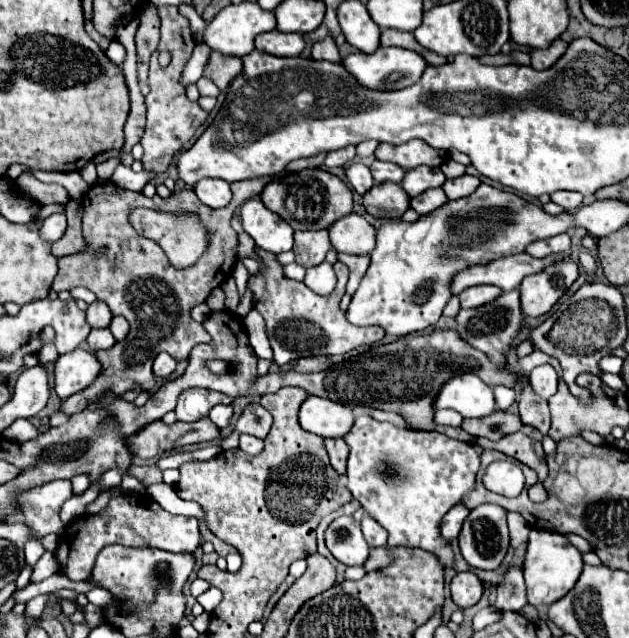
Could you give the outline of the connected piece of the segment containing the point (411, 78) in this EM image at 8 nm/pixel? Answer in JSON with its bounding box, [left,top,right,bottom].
[342,46,428,90]

